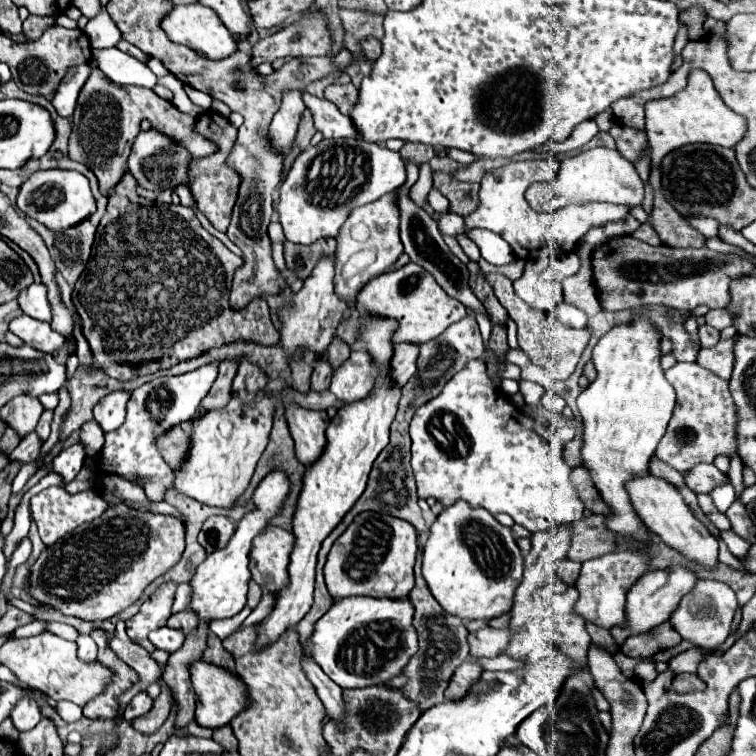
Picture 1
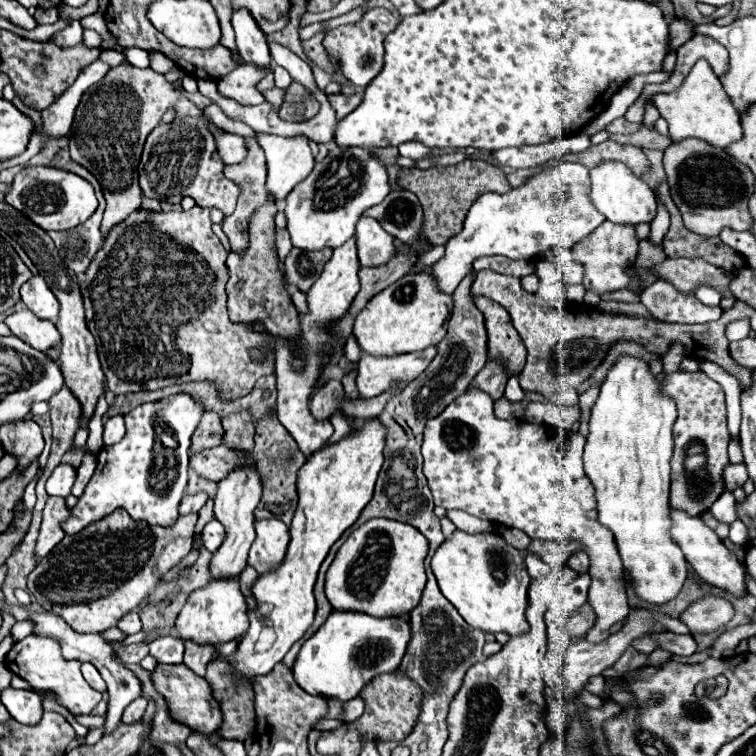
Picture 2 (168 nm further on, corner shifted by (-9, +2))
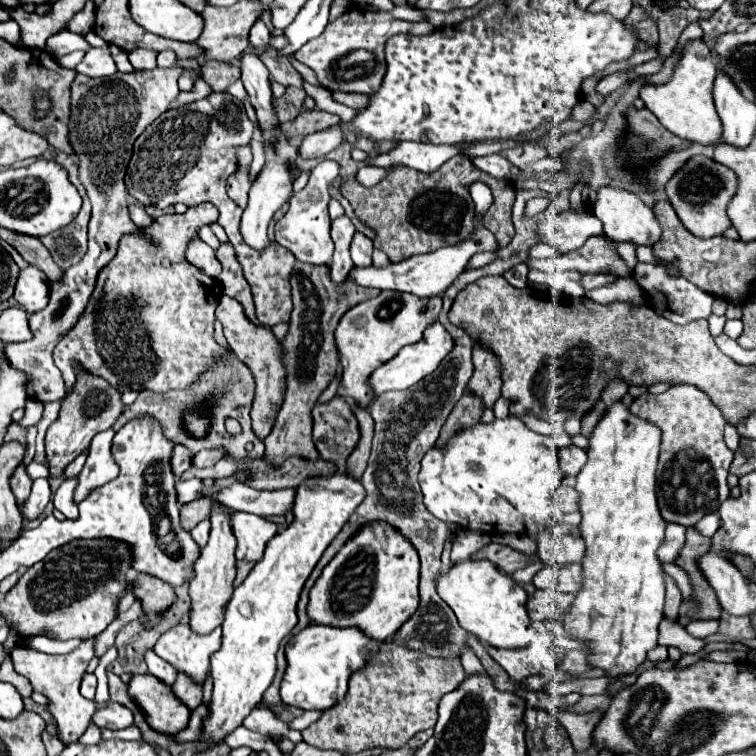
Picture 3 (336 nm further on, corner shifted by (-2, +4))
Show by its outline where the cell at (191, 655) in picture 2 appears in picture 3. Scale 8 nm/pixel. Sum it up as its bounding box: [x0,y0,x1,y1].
[172,674,202,710]

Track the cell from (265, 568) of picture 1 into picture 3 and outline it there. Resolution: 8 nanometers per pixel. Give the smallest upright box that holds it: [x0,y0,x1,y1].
[230,512,278,562]

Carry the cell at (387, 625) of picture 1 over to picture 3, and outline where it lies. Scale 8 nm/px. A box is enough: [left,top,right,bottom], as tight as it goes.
[280,626,380,710]

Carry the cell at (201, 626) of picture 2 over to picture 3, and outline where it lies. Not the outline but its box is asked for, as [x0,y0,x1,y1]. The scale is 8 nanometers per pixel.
[154,624,222,684]

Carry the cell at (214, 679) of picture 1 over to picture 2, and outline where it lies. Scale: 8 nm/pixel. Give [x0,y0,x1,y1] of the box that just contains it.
[153,664,223,734]

